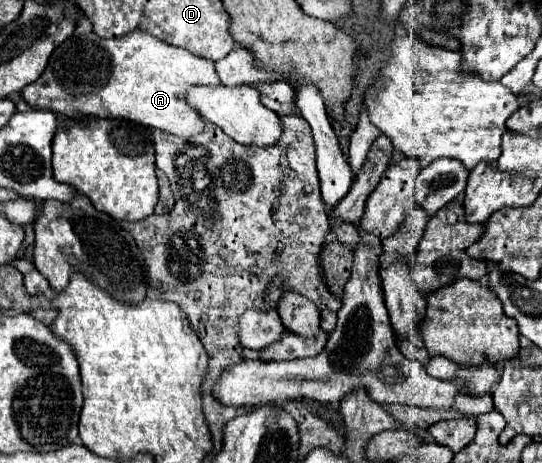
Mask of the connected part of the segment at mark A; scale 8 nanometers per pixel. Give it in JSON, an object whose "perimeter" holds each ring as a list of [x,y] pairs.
{"perimeter":[[[133,31],[117,39],[87,33],[63,41],[53,51],[43,75],[27,85],[19,97],[35,109],[51,109],[65,117],[119,117],[179,137],[193,137],[207,123],[185,101],[185,91],[193,85],[221,85],[211,59],[165,45],[143,31]]]}

